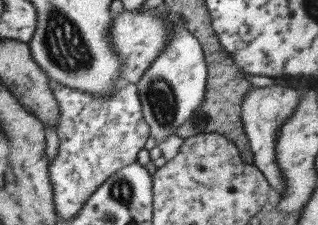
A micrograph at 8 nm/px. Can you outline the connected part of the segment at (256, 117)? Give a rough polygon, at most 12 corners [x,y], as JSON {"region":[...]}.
{"region":[[251,87],[240,105],[252,163],[275,193],[285,178],[275,160],[279,129],[299,91]]}

